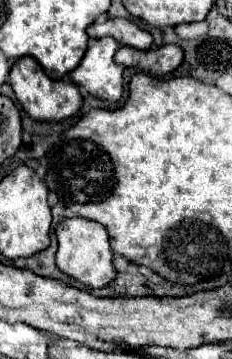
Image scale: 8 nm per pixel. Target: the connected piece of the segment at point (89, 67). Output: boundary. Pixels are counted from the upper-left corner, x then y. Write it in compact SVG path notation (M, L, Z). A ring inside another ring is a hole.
M98 38L84 54L78 68L70 72L70 80L84 86L92 96L108 102L122 98L122 72L124 66L114 62L118 42L110 38Z

